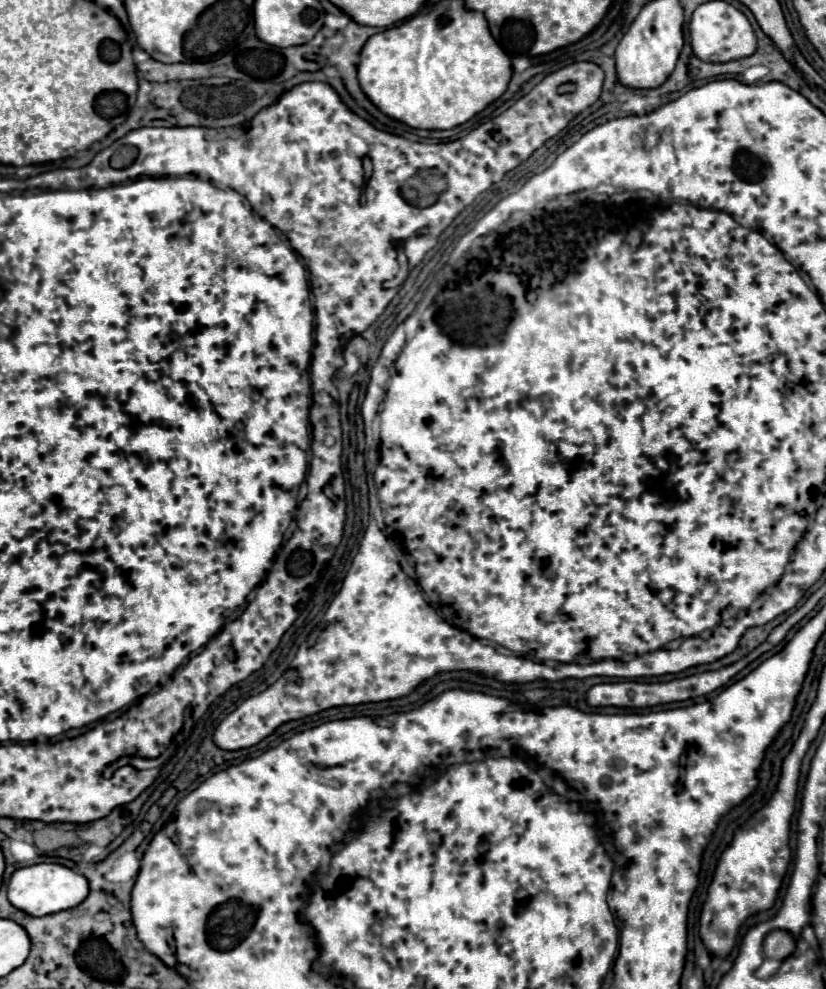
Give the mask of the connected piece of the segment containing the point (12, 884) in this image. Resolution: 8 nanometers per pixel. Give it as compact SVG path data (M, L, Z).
M34 864L18 868L8 882L8 900L30 916L46 916L78 906L88 896L88 880L62 864Z

